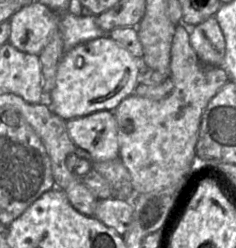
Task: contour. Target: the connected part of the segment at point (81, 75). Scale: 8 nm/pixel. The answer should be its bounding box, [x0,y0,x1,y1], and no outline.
[49,35,142,121]

